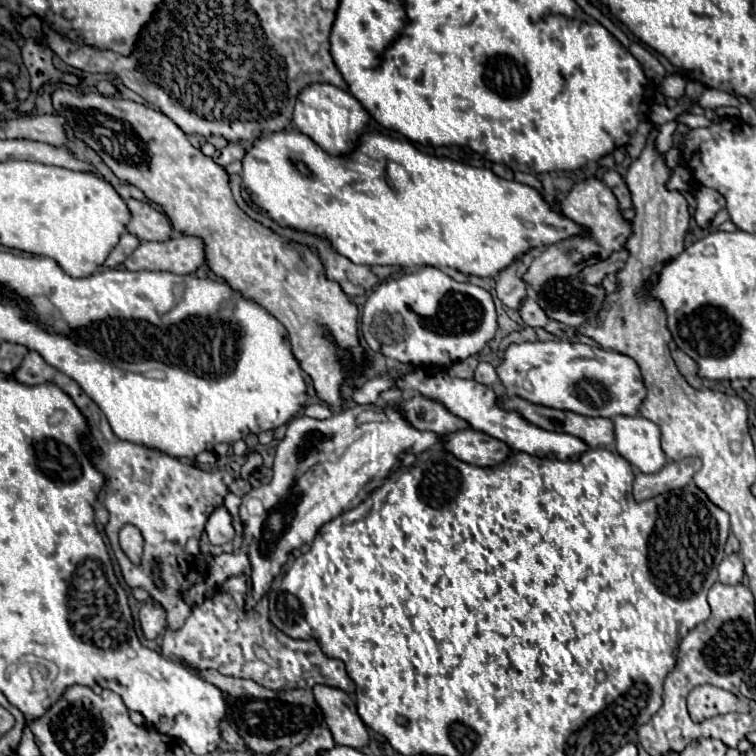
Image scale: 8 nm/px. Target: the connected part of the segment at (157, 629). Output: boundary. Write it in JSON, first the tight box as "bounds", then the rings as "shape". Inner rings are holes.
{"bounds":[140,603,166,639],"shape":[[[144,603],[140,609],[140,625],[148,639],[154,639],[166,629],[166,609],[158,603]]]}

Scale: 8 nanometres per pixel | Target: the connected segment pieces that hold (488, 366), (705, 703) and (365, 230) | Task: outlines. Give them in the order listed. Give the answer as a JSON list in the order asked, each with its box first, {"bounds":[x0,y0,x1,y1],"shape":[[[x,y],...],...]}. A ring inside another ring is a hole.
[{"bounds":[474,361,496,385],"shape":[[[480,361],[478,367],[476,367],[476,373],[474,373],[474,381],[482,383],[482,385],[492,385],[496,381],[496,369],[492,367],[492,363],[486,363],[486,361]]]},{"bounds":[688,685,750,711],"shape":[[[700,685],[690,691],[688,695],[688,709],[690,711],[750,711],[744,701],[740,701],[734,693],[714,687],[714,685]]]},{"bounds":[242,131,586,277],"shape":[[[292,131],[272,133],[258,139],[242,163],[242,181],[252,203],[266,209],[280,225],[328,237],[334,249],[354,263],[452,267],[466,275],[494,277],[532,247],[586,233],[584,227],[564,217],[558,209],[554,211],[530,185],[500,179],[486,167],[426,155],[410,145],[410,141],[380,133],[364,133],[358,147],[344,157],[328,155],[308,135]]]}]

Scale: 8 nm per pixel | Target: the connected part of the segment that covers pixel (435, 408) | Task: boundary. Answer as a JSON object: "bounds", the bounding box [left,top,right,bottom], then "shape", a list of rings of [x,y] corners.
{"bounds":[396,393,470,437],"shape":[[[420,393],[410,399],[402,399],[396,405],[404,413],[404,417],[408,417],[412,425],[416,425],[416,429],[434,431],[440,437],[470,427],[464,419],[452,415],[440,401],[432,401]]]}

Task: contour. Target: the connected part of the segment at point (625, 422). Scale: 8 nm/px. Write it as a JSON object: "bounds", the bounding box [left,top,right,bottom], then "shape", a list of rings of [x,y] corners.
{"bounds":[614,415,666,473],"shape":[[[618,415],[614,419],[614,425],[616,425],[616,453],[622,455],[632,467],[640,469],[642,473],[656,473],[664,467],[666,455],[660,447],[660,427],[656,423],[648,421],[642,415],[634,415],[634,417]]]}

